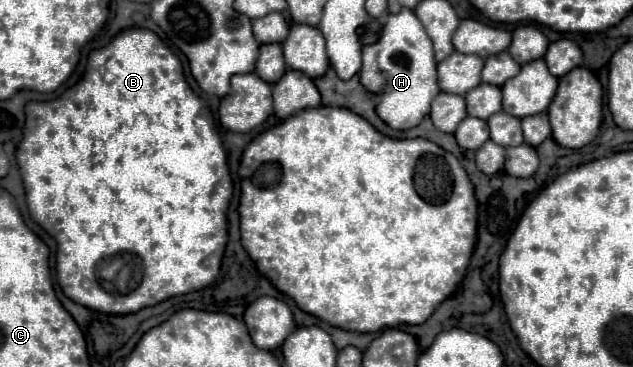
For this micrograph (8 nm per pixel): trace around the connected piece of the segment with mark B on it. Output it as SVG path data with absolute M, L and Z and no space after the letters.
M125 29L107 47L97 49L89 55L87 73L75 87L67 89L59 99L49 103L31 101L25 107L25 131L23 141L17 147L17 163L23 175L27 205L31 219L41 225L57 241L57 279L63 293L79 305L93 311L103 311L109 315L127 315L143 307L157 305L169 297L197 291L211 285L221 267L221 257L227 243L227 205L233 193L233 183L229 177L227 155L221 137L215 129L215 119L211 109L203 99L199 99L189 83L177 55L147 29Z

